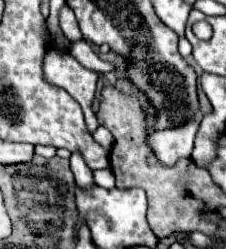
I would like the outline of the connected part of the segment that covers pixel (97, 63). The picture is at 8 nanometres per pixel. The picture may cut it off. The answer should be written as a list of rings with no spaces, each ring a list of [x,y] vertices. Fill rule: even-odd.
[[[78,39],[78,41],[70,43],[70,55],[76,57],[80,61],[80,65],[84,65],[92,71],[100,71],[100,73],[110,73],[112,71],[112,65],[98,59],[98,55],[90,51],[90,45],[84,39]]]

